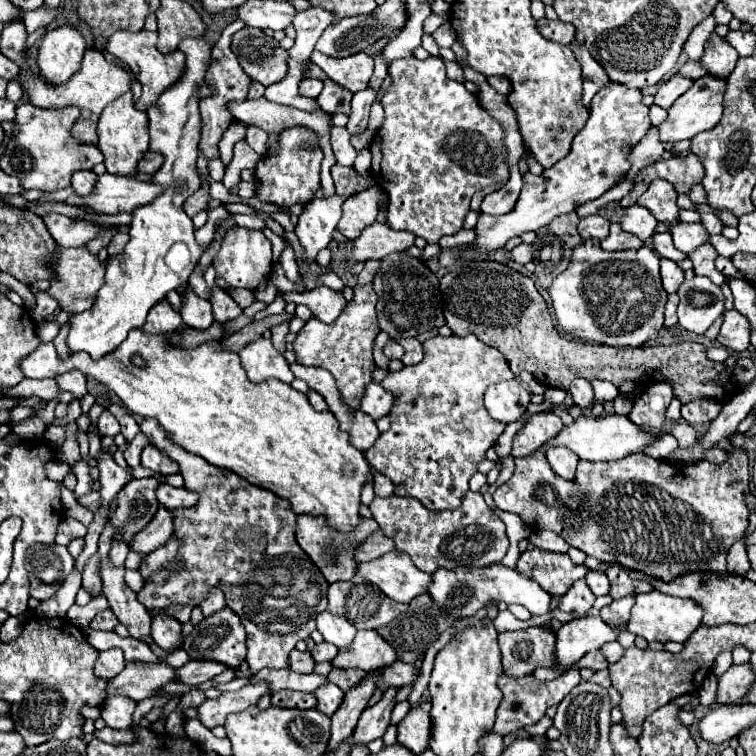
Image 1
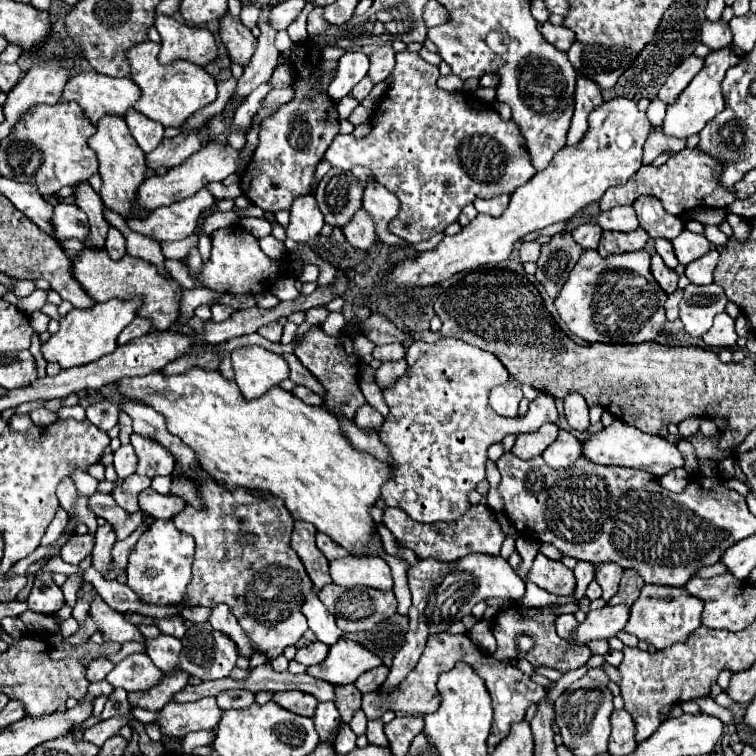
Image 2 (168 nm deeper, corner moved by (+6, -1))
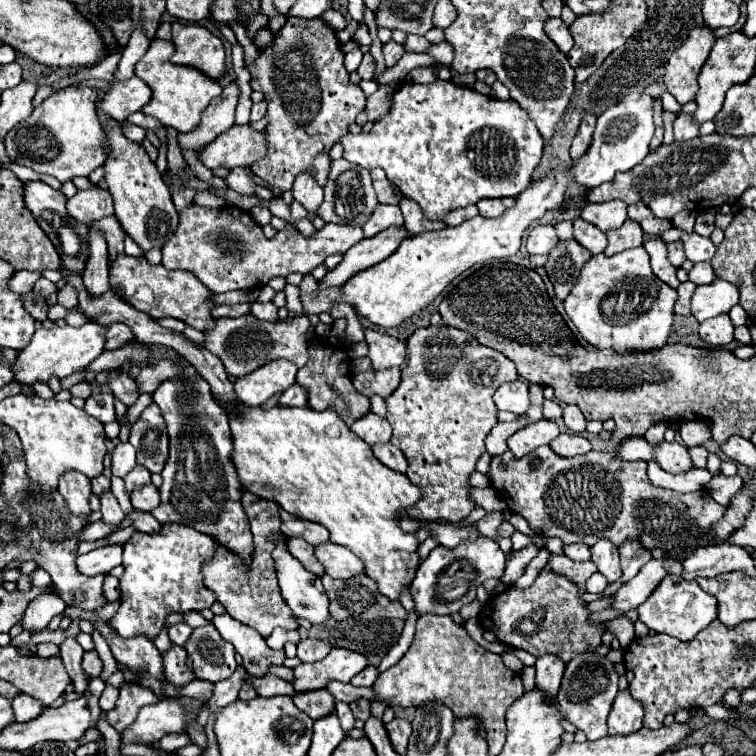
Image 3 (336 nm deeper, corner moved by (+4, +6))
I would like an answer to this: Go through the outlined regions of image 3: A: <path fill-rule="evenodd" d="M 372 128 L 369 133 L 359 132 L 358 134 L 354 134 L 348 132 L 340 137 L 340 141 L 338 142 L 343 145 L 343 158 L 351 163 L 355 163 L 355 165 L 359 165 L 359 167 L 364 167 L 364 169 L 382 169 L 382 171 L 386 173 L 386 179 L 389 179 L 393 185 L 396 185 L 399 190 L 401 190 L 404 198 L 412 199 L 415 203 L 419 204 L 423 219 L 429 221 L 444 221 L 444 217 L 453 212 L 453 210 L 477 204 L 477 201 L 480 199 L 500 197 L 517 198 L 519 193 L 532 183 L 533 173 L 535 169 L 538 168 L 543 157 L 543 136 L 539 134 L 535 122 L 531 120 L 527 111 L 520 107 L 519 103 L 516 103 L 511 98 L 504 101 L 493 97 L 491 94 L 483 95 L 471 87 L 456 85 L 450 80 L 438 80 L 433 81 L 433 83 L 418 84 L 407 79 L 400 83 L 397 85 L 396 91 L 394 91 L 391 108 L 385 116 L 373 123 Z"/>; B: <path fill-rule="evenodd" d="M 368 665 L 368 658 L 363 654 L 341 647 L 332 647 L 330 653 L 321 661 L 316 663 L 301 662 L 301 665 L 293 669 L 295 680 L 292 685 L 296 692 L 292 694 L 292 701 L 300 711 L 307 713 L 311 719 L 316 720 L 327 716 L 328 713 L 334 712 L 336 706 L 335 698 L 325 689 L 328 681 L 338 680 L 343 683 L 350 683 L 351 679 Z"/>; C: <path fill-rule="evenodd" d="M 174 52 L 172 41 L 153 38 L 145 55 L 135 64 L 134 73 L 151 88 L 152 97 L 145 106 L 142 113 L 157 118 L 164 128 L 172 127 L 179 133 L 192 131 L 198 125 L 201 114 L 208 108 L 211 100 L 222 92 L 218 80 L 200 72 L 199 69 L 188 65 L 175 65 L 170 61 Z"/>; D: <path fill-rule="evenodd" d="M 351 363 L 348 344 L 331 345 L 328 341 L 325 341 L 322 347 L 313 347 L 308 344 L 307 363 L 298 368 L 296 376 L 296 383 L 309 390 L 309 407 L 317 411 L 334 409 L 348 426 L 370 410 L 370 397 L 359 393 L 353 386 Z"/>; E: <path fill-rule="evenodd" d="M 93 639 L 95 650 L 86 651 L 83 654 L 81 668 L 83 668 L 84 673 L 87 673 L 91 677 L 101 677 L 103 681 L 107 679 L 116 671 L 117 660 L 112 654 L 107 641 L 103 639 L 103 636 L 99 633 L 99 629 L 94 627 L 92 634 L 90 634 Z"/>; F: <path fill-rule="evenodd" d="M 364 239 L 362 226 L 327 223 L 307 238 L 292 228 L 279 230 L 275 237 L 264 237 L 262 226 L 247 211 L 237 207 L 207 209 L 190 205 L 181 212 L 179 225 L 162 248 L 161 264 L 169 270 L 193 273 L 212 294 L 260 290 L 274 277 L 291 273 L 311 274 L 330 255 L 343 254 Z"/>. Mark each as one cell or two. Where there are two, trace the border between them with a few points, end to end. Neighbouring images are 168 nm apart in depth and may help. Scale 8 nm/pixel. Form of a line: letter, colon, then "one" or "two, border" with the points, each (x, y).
A: one
B: two, border (324, 688), (310, 690), (296, 692)
C: one
D: one
E: two, border (96, 650), (96, 654), (102, 663), (100, 674)
F: one

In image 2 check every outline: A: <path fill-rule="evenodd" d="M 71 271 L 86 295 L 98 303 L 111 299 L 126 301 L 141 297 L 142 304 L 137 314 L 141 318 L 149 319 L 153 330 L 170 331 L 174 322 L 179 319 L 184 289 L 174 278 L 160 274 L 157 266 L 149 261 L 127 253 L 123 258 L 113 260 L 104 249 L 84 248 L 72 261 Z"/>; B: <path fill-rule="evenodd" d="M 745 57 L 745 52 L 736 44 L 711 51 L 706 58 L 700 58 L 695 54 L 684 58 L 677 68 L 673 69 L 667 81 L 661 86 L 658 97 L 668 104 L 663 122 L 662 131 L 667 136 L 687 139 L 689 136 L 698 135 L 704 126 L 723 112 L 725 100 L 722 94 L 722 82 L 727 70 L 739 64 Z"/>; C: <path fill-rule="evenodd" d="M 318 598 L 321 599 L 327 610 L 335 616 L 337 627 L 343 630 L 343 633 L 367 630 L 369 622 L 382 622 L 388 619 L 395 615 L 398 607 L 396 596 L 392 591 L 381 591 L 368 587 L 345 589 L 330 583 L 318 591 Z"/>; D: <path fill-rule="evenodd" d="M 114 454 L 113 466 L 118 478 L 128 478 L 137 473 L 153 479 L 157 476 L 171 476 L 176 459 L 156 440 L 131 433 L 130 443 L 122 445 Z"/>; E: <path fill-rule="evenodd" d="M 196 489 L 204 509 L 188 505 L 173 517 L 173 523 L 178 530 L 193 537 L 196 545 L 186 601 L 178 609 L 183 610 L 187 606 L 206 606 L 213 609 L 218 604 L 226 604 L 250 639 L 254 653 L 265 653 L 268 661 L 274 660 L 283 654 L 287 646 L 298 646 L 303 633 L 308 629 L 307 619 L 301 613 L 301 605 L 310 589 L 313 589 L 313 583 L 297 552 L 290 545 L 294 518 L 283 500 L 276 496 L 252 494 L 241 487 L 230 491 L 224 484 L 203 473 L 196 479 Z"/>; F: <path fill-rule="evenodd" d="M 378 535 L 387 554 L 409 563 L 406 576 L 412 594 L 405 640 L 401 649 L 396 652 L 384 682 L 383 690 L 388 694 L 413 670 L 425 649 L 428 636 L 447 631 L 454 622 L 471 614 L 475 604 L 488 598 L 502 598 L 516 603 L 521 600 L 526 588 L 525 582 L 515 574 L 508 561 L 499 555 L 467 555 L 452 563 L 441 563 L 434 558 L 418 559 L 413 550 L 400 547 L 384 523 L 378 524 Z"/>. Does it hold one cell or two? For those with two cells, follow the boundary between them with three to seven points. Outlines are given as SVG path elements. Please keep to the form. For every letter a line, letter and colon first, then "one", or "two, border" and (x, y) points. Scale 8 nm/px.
A: one
B: two, border (704, 58), (703, 64), (697, 73), (680, 92), (676, 100), (668, 105)
C: one
D: two, border (130, 443), (137, 456), (136, 472)
E: one
F: one

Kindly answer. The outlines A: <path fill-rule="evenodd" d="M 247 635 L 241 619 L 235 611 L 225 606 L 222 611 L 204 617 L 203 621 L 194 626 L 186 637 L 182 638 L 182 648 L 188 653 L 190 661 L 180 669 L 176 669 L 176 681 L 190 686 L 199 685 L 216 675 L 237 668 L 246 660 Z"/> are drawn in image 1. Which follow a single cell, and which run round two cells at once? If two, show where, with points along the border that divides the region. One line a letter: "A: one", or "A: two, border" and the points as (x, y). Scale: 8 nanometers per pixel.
A: two, border (191, 660), (209, 659), (222, 662), (231, 668)

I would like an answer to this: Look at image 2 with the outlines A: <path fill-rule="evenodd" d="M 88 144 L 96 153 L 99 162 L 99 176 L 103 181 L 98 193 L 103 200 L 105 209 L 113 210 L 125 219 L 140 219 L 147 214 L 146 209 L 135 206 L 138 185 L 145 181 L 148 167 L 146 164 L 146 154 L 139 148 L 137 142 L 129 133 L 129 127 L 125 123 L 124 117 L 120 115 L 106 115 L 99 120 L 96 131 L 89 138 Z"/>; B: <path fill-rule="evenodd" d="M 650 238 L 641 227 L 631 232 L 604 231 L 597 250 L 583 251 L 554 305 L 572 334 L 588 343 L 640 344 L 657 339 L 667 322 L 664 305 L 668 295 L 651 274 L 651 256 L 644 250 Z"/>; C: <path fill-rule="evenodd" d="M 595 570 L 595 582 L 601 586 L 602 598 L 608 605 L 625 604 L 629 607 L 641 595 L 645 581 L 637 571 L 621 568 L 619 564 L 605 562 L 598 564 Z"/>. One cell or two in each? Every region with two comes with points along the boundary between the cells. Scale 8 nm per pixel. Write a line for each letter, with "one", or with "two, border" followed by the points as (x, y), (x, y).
A: one
B: two, border (643, 249), (613, 253), (606, 256), (595, 251)
C: two, border (623, 569), (618, 588), (608, 601)

